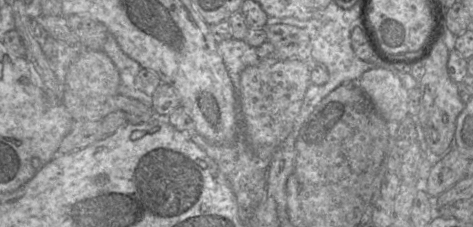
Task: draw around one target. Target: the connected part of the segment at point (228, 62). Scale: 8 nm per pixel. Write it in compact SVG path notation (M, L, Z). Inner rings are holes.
M232 38L218 43L218 52L238 96L242 71L261 61L256 48L250 46L245 40Z

